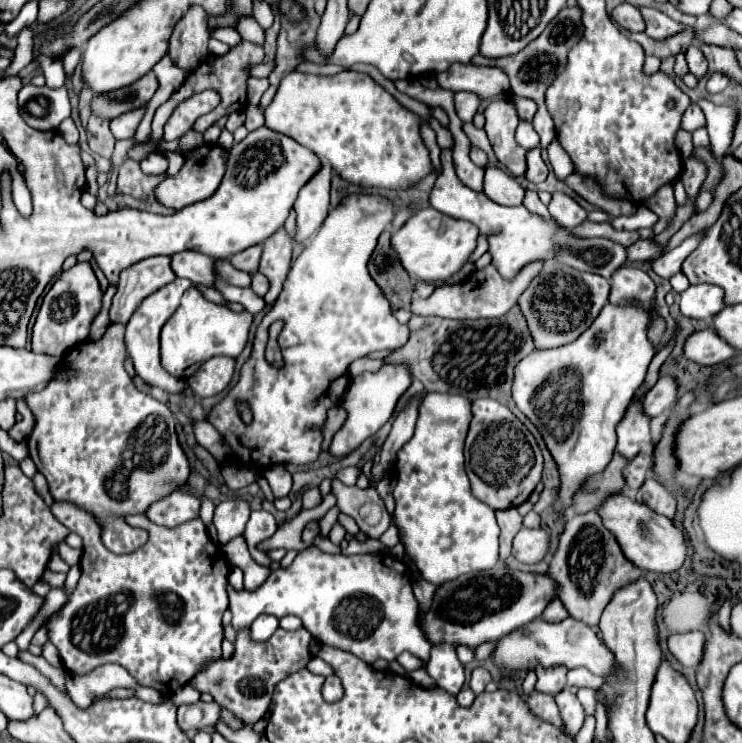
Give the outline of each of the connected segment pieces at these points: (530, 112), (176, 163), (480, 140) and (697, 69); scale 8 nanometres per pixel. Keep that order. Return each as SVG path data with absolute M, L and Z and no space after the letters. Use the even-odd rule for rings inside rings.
M516 98L516 106L518 106L520 120L532 122L532 118L536 114L536 102L534 100L524 100L524 98Z
M160 146L158 150L166 152L166 158L168 158L168 169L166 174L168 174L168 176L176 174L176 172L178 172L178 168L182 166L182 162L184 162L184 156L182 156L180 152L176 152L176 150L168 150L168 148L164 148L164 146Z
M472 122L462 124L462 130L464 130L464 134L468 136L468 140L470 140L474 146L482 148L482 150L488 154L488 160L490 160L490 162L494 162L494 164L498 162L498 160L496 160L496 156L494 156L494 152L492 152L492 146L490 146L488 136L486 136L486 132L484 132L484 130L476 128Z
M692 44L692 46L686 50L686 62L688 62L688 70L690 70L696 78L702 78L702 76L704 76L708 62L706 62L706 58L704 58L704 54L702 54L702 50L700 50L698 46Z

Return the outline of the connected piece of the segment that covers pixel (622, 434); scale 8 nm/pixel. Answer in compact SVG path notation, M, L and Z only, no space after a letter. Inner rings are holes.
M640 402L632 404L624 418L616 426L618 442L614 452L622 454L628 462L646 446L650 444L650 420L640 412Z

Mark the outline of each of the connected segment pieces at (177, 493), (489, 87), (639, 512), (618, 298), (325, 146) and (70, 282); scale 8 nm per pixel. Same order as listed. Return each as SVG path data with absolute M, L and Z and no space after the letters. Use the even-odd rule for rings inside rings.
M174 490L172 494L164 496L162 500L156 500L154 504L148 506L144 516L152 520L158 526L178 526L186 520L192 520L198 516L200 510L200 500L192 494L186 494L182 490Z
M452 64L436 76L438 86L452 92L472 92L482 100L510 92L508 78L498 68L480 68L474 64Z
M624 492L610 494L604 504L596 510L604 522L604 526L614 534L618 540L624 556L634 562L642 570L652 572L674 572L686 560L686 540L682 532L672 524L670 518L652 512L646 504L636 502L634 498L626 496Z
M620 266L612 274L612 290L610 302L626 302L626 300L640 300L646 308L654 310L654 282L650 276L632 266Z
M344 70L336 76L292 72L292 76L286 76L280 82L276 96L264 108L264 120L266 128L292 136L298 144L312 148L312 152L320 160L328 160L342 178L360 186L408 188L432 172L428 150L418 132L420 118L400 106L392 94L388 94L380 84L362 72Z
M78 262L70 270L60 272L50 292L44 296L36 324L32 328L32 352L62 356L88 338L90 324L100 312L102 290L88 262Z

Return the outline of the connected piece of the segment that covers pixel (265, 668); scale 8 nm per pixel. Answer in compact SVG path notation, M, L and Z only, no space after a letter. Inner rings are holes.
M244 628L244 630L236 632L234 656L226 662L220 662L220 684L218 684L218 674L214 670L204 670L198 676L194 676L190 686L194 686L198 692L212 694L218 704L226 706L228 710L232 710L234 714L244 718L246 724L252 726L260 718L264 718L264 714L268 712L276 684L308 664L310 642L312 642L312 636L308 634L306 628L298 628L294 632L278 628L264 642L252 640L250 628Z

